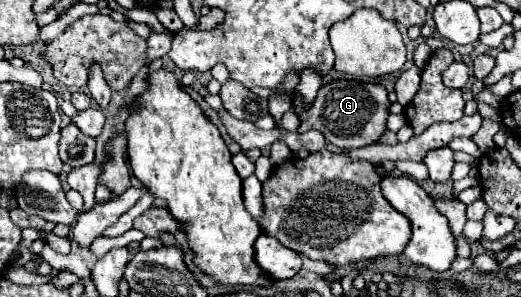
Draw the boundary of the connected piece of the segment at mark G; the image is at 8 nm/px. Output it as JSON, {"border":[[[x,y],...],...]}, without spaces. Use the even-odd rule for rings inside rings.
{"border":[[[334,80],[320,86],[312,104],[304,104],[304,100],[296,94],[292,98],[294,110],[298,114],[300,126],[298,132],[320,130],[324,138],[338,148],[360,148],[368,144],[376,144],[378,138],[386,130],[386,116],[390,114],[388,92],[382,84],[360,82],[360,80]]]}

